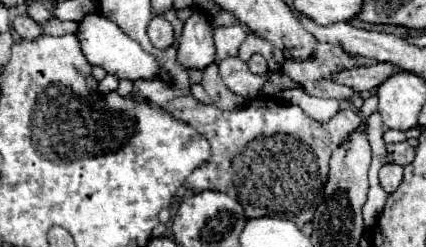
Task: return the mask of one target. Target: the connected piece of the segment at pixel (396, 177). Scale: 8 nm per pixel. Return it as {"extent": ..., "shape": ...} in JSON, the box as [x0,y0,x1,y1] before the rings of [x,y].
{"extent":[379,164,403,192],"shape":[[[385,164],[379,172],[379,180],[385,192],[395,192],[397,186],[401,184],[401,178],[403,178],[403,168],[399,164]]]}

